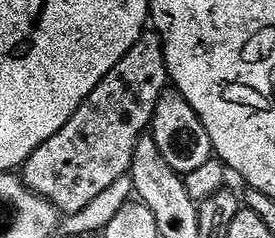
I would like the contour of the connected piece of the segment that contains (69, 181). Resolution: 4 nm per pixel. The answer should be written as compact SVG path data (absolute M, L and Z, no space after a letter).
M147 30L119 66L87 94L83 106L71 114L71 122L25 159L23 179L26 186L51 202L61 214L91 206L107 186L130 175L135 146L139 138L150 131L155 106L169 83L161 36L156 30Z

